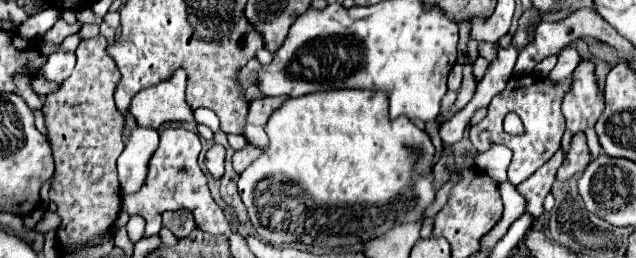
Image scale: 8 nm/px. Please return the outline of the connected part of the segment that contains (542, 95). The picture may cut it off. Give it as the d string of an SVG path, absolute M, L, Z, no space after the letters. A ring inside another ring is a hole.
M514 75L508 79L506 89L490 101L486 119L480 121L478 125L470 127L470 141L480 153L488 151L494 143L502 143L512 149L514 157L508 167L508 181L512 185L518 185L520 181L530 177L560 147L560 139L564 135L564 117L560 115L560 103L562 103L564 91L568 91L568 81L570 79L560 83L560 87L552 87L550 79L538 79L534 75ZM510 111L518 113L518 117L522 119L522 123L524 123L522 135L508 135L504 131L502 123Z

